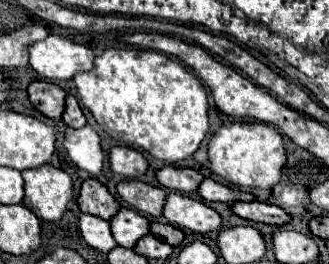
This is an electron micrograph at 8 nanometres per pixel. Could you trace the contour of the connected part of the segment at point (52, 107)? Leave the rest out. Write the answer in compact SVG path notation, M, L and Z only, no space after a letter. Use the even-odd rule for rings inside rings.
M35 81L29 85L27 89L29 93L29 101L49 119L53 121L61 121L63 111L65 111L65 99L67 93L55 85L55 83L47 83L47 81Z

